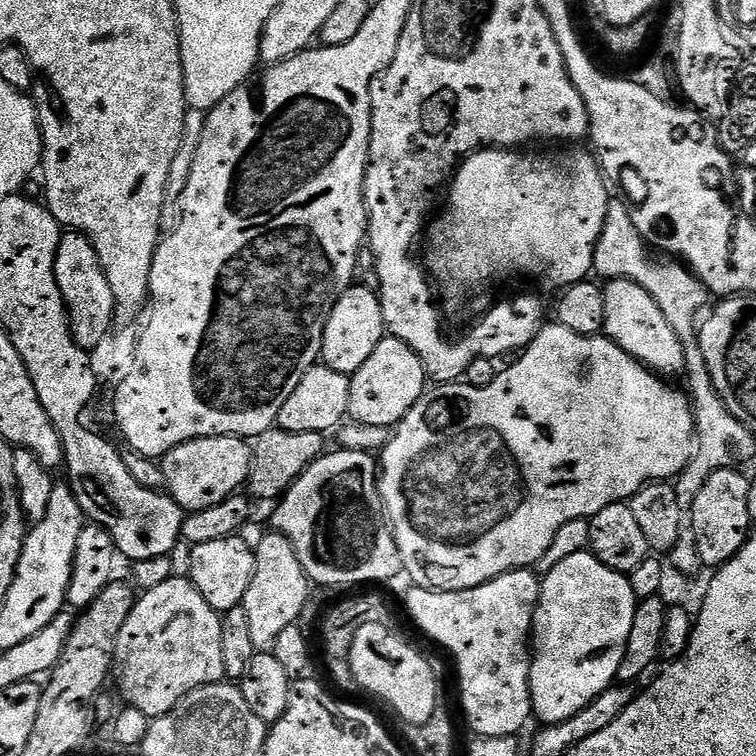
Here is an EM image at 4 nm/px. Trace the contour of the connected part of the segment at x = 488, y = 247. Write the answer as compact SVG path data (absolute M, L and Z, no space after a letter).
M486 148L472 153L456 169L446 192L448 209L431 221L426 232L428 249L424 256L422 252L423 263L438 285L445 305L462 307L475 292L482 291L491 280L502 279L507 272L533 276L555 290L589 279L594 268L594 250L604 229L610 203L608 188L604 185L605 173L595 155L589 153L588 156L584 152L527 156L524 152L527 151Z

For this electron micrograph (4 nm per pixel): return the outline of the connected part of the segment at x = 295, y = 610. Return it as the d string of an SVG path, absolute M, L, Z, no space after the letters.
M269 531L254 551L254 578L246 590L242 607L250 618L250 638L256 651L272 652L274 642L278 642L278 634L301 619L299 616L303 614L304 603L308 600L310 581L302 570L302 562L298 562L298 554L294 554L294 546L281 532Z

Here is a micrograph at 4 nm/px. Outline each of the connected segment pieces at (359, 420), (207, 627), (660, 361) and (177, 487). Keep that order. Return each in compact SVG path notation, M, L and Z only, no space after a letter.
M391 338L378 342L374 354L362 362L358 371L351 373L350 379L348 416L355 423L366 426L392 428L399 424L400 419L419 402L426 391L424 367L418 354L414 354L406 342Z
M171 578L145 591L142 596L141 600L139 597L133 603L116 639L114 684L116 680L127 707L137 708L149 718L155 718L174 710L174 706L178 706L186 694L225 679L222 666L222 616L214 611L200 589L188 578Z
M609 280L603 285L603 289L606 300L603 335L661 377L681 375L684 372L682 342L678 342L678 334L674 334L662 310L658 310L658 302L654 302L654 298L650 298L650 294L642 290L642 286L629 280Z
M207 436L186 442L182 446L174 446L162 458L164 470L164 488L185 513L198 510L210 510L210 506L218 506L223 500L237 495L247 485L248 475L252 469L252 444L242 436Z

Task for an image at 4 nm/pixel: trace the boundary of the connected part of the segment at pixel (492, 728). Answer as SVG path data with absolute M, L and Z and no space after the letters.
M516 568L482 586L457 592L434 592L430 588L409 587L408 612L412 620L432 640L452 651L460 675L460 704L476 736L516 736L533 719L530 698L532 654L532 613L538 606L541 577L527 568Z

